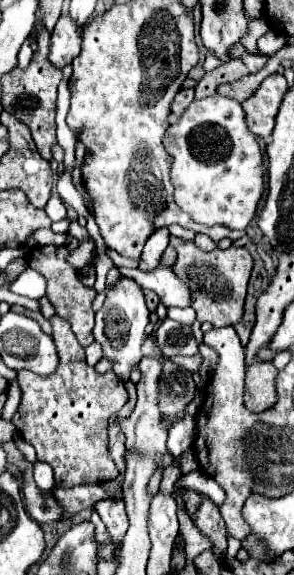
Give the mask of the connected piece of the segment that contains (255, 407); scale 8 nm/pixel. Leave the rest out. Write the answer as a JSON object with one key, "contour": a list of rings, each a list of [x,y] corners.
{"contour":[[[253,362],[245,376],[245,408],[251,412],[269,410],[275,404],[277,368],[273,362]]]}

